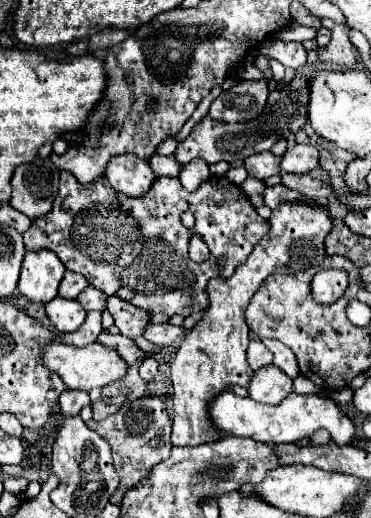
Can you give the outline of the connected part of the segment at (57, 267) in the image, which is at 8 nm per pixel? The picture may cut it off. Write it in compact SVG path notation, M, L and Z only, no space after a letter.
M26 252L18 292L30 302L46 304L58 294L58 286L62 282L64 272L66 268L54 252Z

